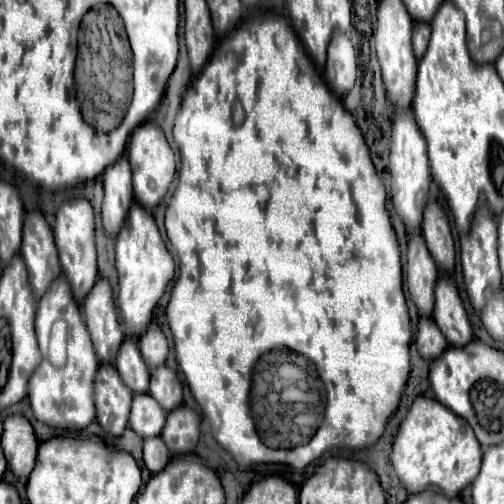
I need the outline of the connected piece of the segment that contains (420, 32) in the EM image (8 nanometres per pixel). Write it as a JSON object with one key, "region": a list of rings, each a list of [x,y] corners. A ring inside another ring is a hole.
{"region":[[[416,23],[412,33],[412,47],[414,55],[420,59],[426,49],[428,49],[428,33],[430,33],[430,25],[428,23]]]}

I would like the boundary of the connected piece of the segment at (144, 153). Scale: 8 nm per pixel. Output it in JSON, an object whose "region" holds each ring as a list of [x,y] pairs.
{"region":[[[146,121],[142,125],[138,125],[130,137],[130,143],[128,143],[128,161],[132,165],[132,179],[134,179],[134,197],[136,201],[152,211],[160,201],[162,197],[166,195],[172,179],[174,179],[174,173],[176,173],[176,159],[174,159],[174,153],[162,133],[162,129],[152,123],[152,121]]]}

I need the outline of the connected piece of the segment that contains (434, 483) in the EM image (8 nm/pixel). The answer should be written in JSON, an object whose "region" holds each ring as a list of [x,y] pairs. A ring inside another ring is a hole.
{"region":[[[416,397],[398,429],[390,461],[402,487],[410,495],[432,489],[444,497],[458,497],[480,471],[482,449],[472,427],[466,421],[460,421],[456,413],[440,405],[436,399]]]}

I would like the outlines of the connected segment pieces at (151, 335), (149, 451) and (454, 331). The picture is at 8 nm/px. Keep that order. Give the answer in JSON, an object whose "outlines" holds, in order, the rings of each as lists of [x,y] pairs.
{"outlines":[[[[152,323],[148,327],[148,333],[144,333],[138,339],[138,347],[150,369],[164,365],[166,355],[168,355],[168,341],[156,323]]],[[[160,437],[144,439],[144,465],[150,469],[150,473],[160,473],[168,461],[170,453]]],[[[440,277],[436,283],[434,323],[444,333],[450,347],[464,347],[472,341],[472,327],[468,323],[458,289],[450,277]]]]}

